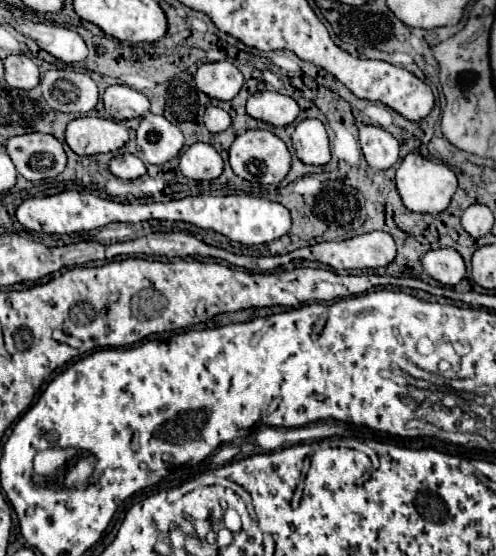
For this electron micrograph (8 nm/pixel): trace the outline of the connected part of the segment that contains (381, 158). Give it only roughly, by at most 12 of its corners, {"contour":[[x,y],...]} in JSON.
{"contour":[[361,126],[367,164],[387,170],[399,160],[399,142],[383,128]]}

